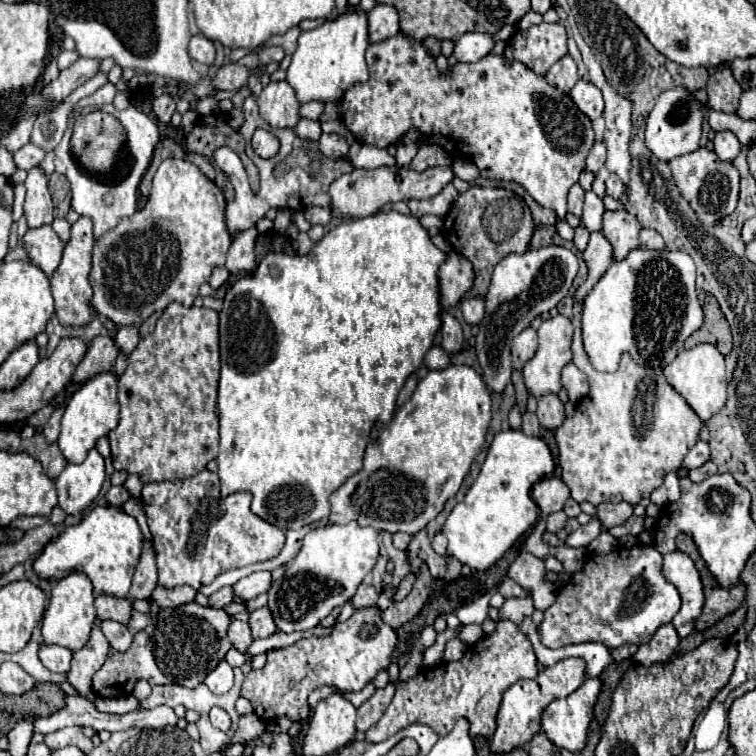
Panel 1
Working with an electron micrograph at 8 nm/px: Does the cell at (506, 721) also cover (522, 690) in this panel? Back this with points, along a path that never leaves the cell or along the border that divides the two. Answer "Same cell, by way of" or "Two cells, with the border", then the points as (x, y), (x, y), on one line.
Same cell, by way of (506, 703)

